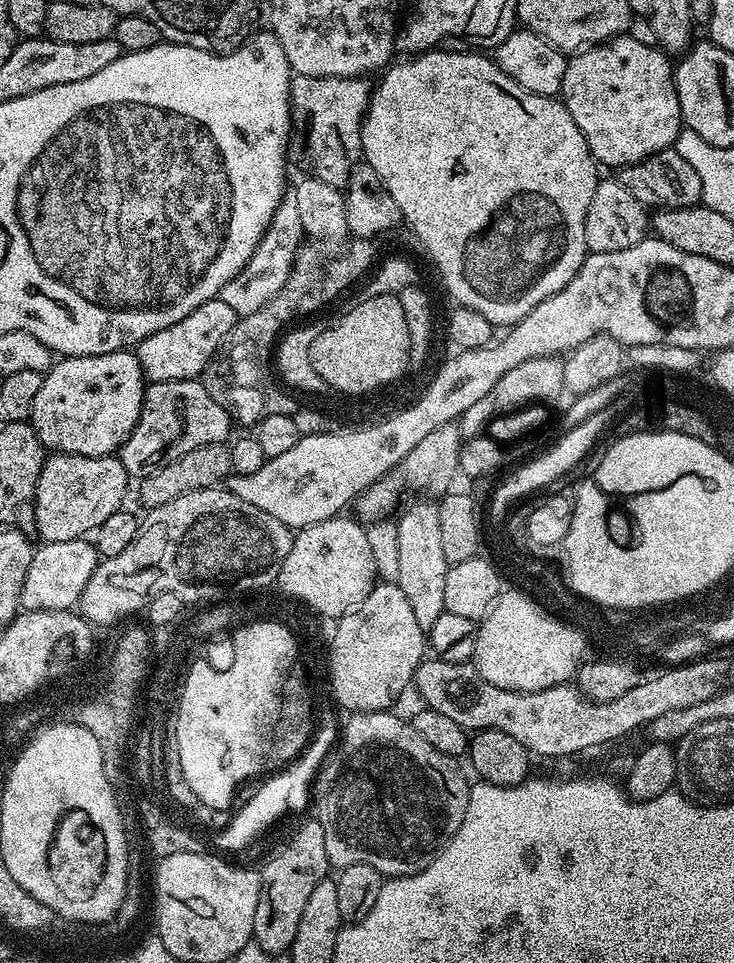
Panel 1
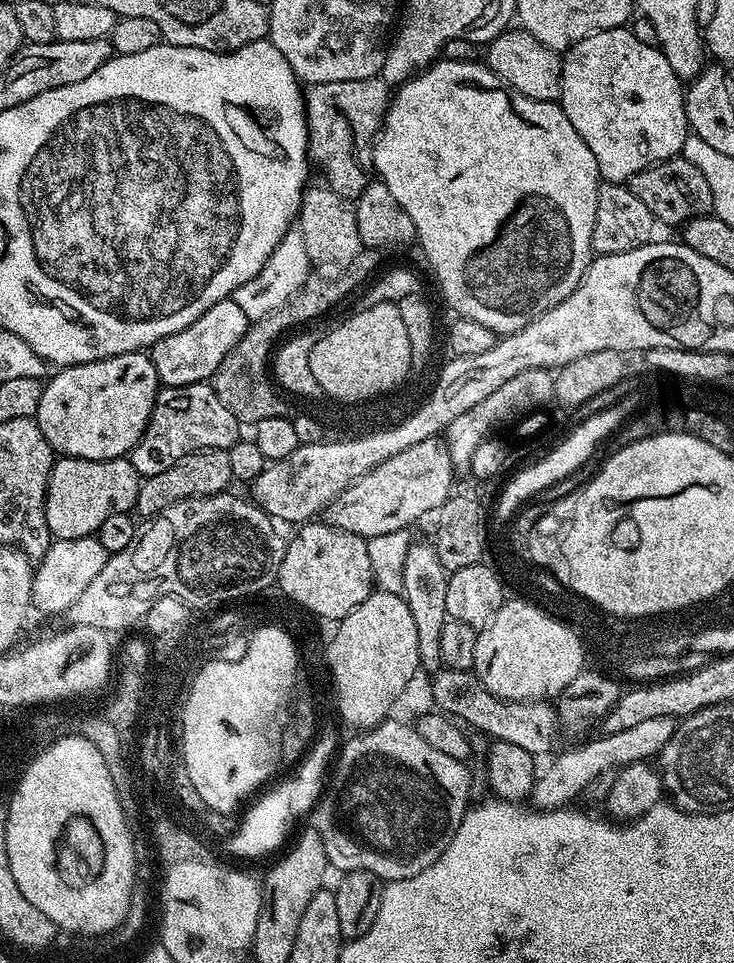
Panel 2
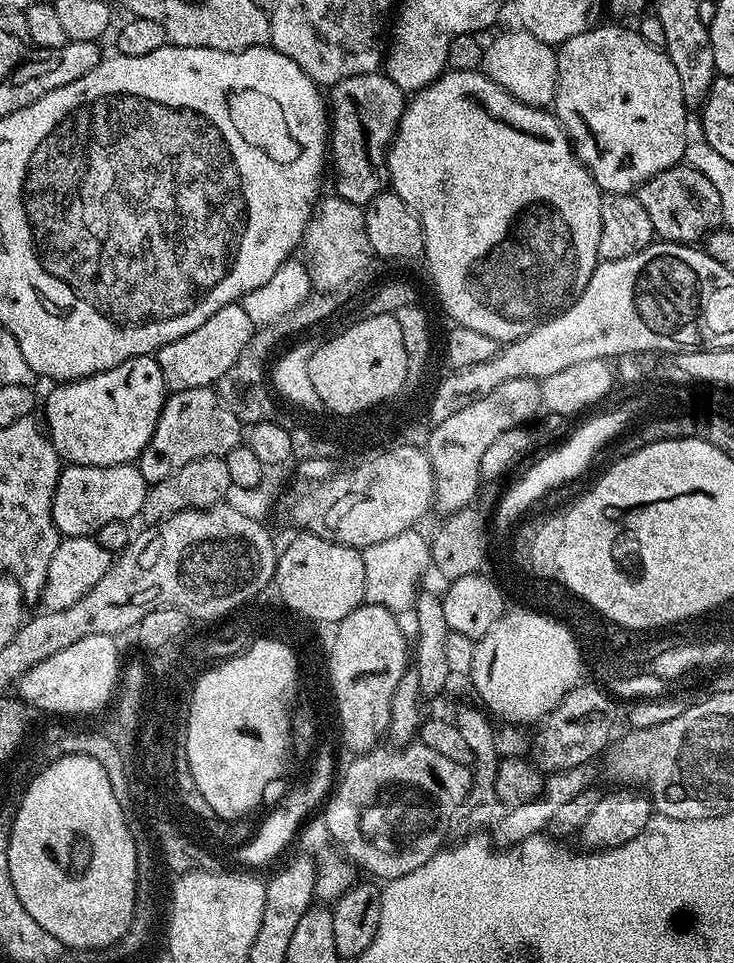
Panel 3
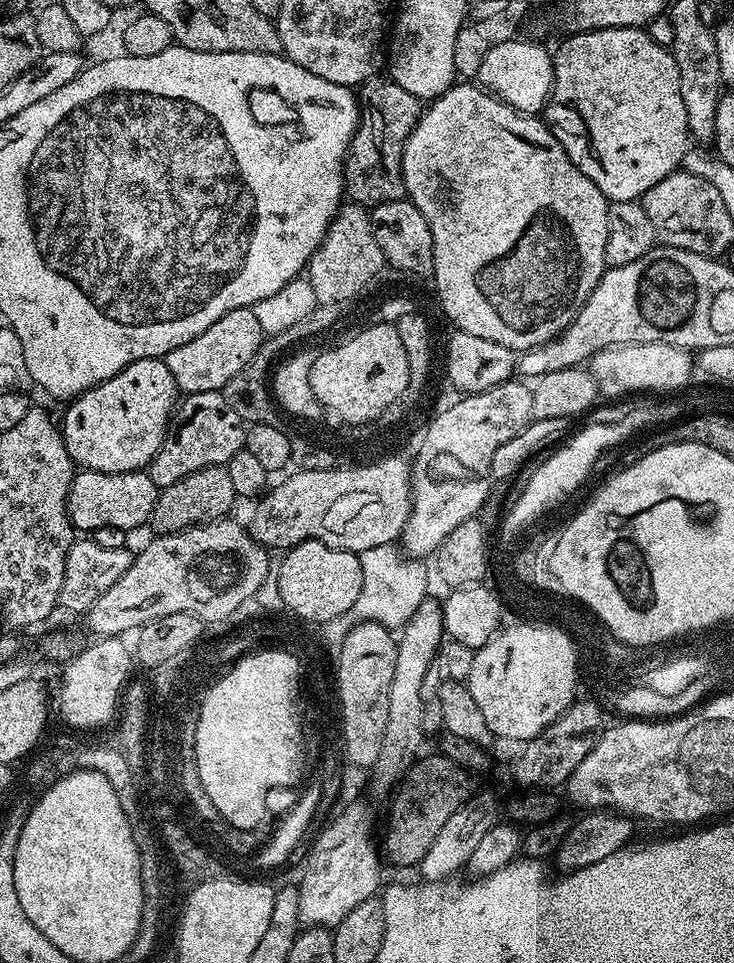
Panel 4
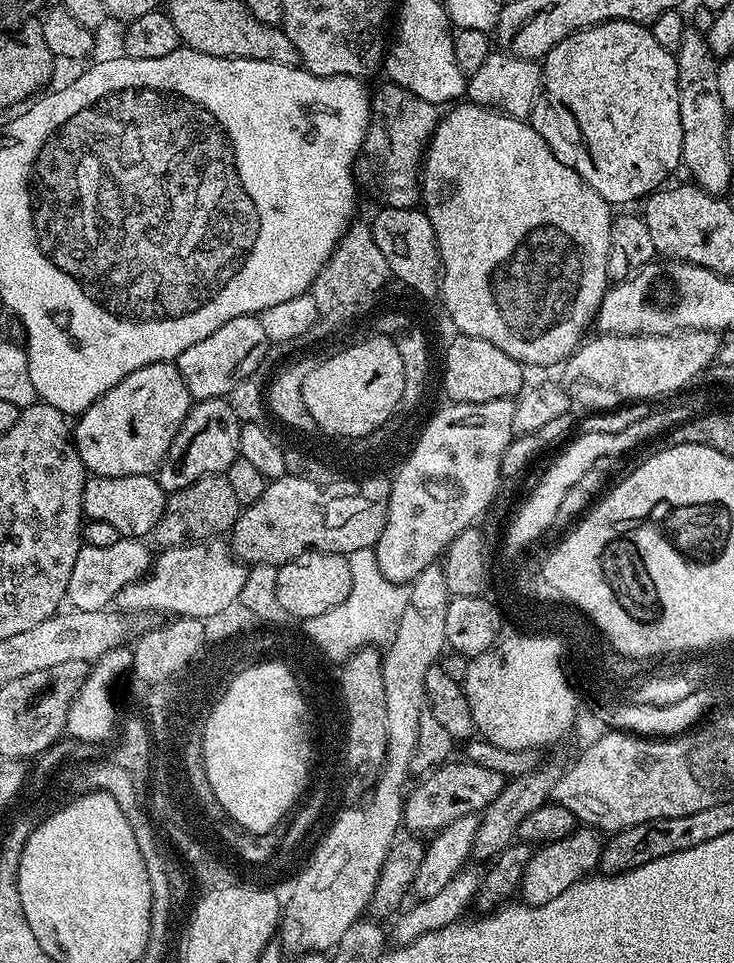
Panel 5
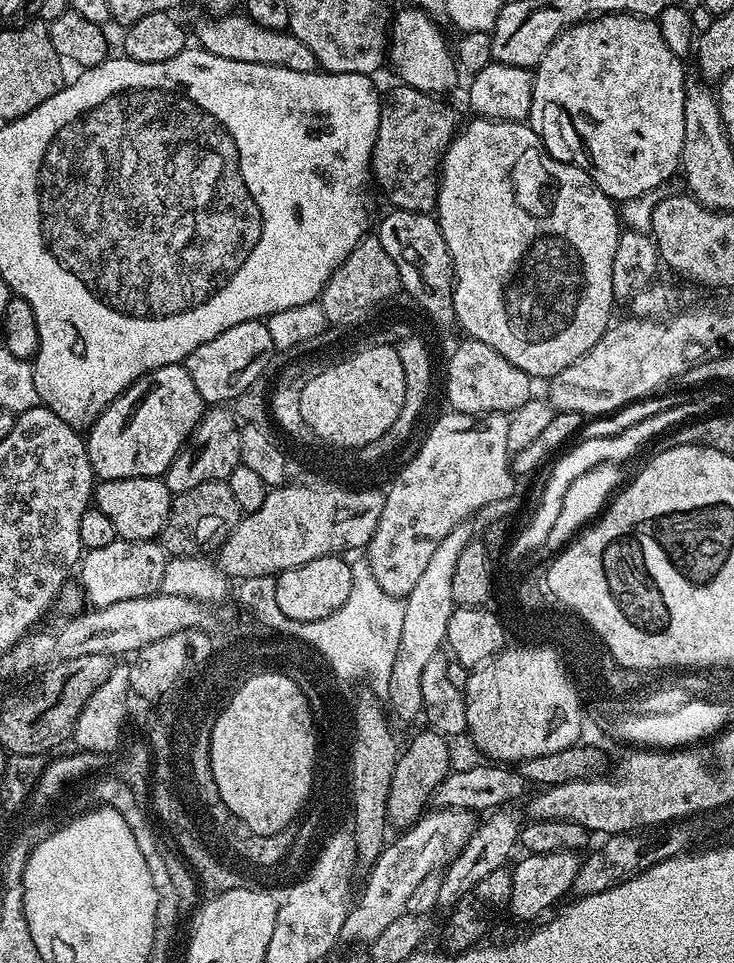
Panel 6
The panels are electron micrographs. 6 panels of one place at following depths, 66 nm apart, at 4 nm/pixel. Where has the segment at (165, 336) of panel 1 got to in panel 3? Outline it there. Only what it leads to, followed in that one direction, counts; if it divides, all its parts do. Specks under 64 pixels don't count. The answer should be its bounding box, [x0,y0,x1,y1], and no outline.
[154,302,257,392]

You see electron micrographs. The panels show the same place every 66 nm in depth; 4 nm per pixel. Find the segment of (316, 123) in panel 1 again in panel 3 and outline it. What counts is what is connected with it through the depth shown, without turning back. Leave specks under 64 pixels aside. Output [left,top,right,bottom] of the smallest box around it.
[326,70,406,206]

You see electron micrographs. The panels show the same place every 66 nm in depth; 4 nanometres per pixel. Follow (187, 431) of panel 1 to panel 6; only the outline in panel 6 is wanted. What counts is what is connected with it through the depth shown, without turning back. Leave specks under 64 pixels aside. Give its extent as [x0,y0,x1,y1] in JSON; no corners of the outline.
[162,407,241,494]

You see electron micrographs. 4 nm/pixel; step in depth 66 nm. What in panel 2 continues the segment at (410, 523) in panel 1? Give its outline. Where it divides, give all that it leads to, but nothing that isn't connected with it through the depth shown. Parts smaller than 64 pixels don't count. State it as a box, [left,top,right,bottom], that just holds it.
[402,542,449,674]

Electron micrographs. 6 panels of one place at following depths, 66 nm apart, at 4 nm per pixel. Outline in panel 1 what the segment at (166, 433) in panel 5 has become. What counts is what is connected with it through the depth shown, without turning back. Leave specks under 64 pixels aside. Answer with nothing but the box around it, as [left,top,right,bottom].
[30,350,145,456]

